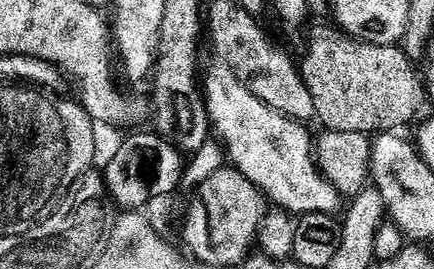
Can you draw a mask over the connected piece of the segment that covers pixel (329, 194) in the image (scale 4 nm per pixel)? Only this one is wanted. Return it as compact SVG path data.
M221 73L207 86L205 83L204 97L213 129L222 137L232 166L258 187L266 198L270 197L279 211L290 216L337 215L343 209L344 199L318 169L316 146L312 134L310 138L306 131L309 129L252 96L252 92L241 86L233 74Z

